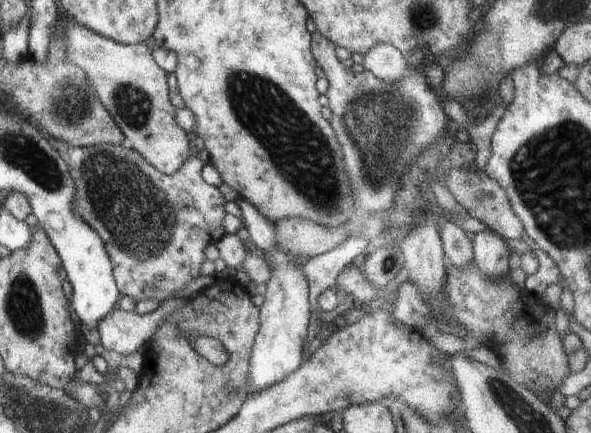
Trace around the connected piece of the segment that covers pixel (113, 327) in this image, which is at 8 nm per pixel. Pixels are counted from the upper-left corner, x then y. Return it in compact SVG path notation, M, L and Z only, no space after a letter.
M117 306L98 323L96 329L104 349L117 351L120 355L134 355L152 339L158 322L156 315L139 315Z

